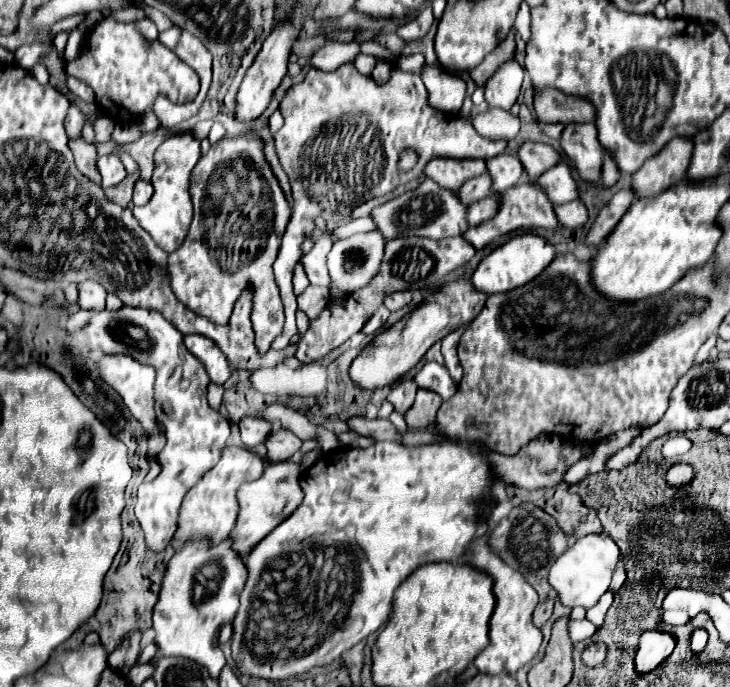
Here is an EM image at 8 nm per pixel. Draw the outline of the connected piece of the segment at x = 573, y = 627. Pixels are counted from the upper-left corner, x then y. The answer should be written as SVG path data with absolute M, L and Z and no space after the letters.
M588 619L570 621L570 623L568 623L568 633L570 633L572 643L578 643L578 641L584 641L584 639L592 637L592 635L596 633L596 627L594 627Z

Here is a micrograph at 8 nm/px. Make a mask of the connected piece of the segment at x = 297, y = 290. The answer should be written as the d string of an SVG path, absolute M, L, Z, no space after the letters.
M298 263L298 265L296 265L296 269L294 269L292 283L294 283L294 295L296 295L296 297L298 297L298 295L302 295L302 293L306 291L306 287L310 285L310 283L308 283L308 277L304 275L304 269L300 267L300 263Z

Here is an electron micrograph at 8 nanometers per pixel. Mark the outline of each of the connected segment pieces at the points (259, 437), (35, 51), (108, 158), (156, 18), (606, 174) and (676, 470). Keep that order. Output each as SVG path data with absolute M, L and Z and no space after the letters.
M244 417L240 423L240 435L242 435L242 443L246 447L256 447L260 443L264 443L272 431L272 425L268 421L264 421L262 417Z
M32 43L32 45L22 45L16 53L14 53L14 61L18 67L24 67L26 71L30 71L40 57L44 57L48 51L48 45L44 43Z
M116 153L98 157L98 163L96 165L98 165L98 171L102 175L102 189L118 185L128 175L126 169L124 169L124 165L120 163L120 157Z
M146 7L146 13L148 13L148 17L156 23L156 27L158 27L160 31L166 31L166 29L172 27L172 21L170 21L164 13L160 13L158 9L150 9L150 7Z
M604 155L604 165L602 165L602 187L604 189L612 189L620 179L620 171L616 171L616 163L612 163L612 159L608 159L608 155Z
M674 465L674 467L670 467L666 479L668 479L670 485L676 485L676 487L686 485L692 479L692 467L688 467L688 465Z

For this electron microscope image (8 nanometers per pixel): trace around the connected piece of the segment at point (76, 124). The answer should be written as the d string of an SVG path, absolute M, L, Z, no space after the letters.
M70 107L68 117L65 120L66 133L69 139L76 139L81 136L82 128L84 125L84 115L80 113L78 107Z

